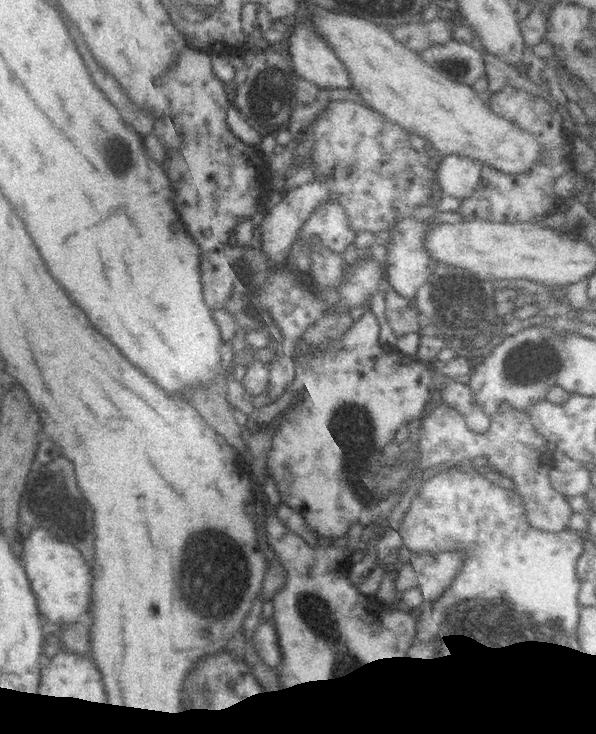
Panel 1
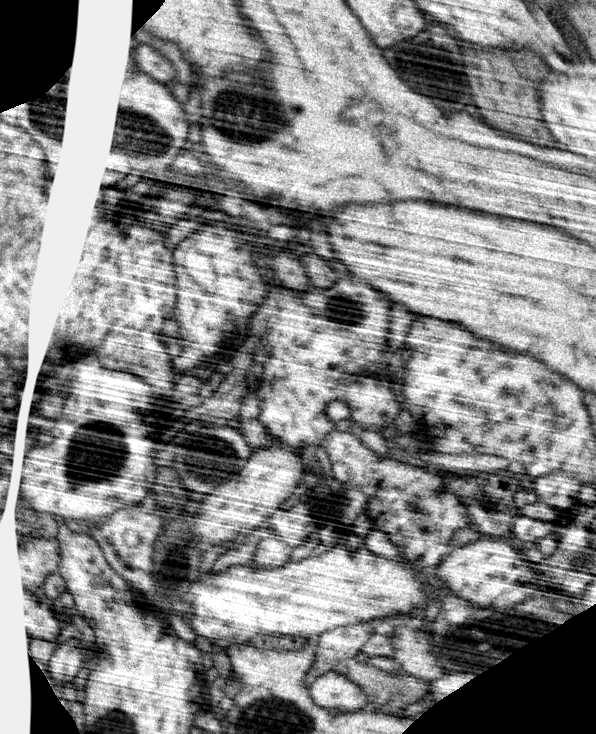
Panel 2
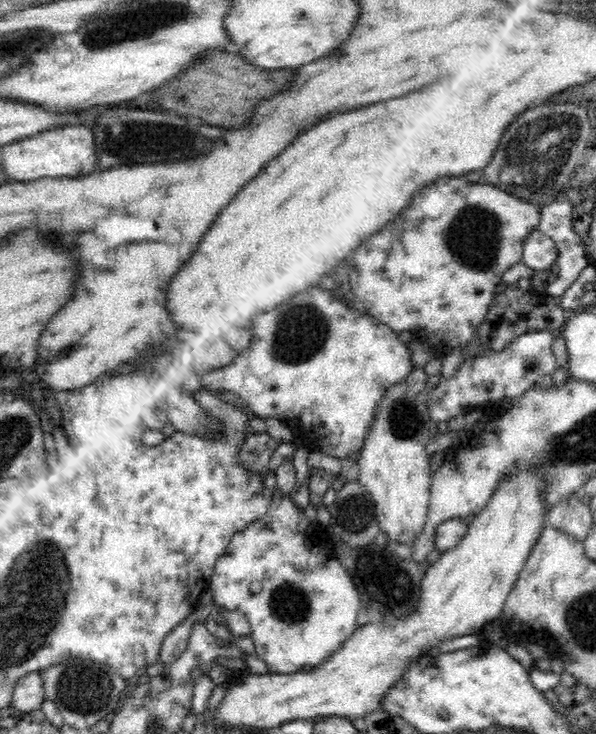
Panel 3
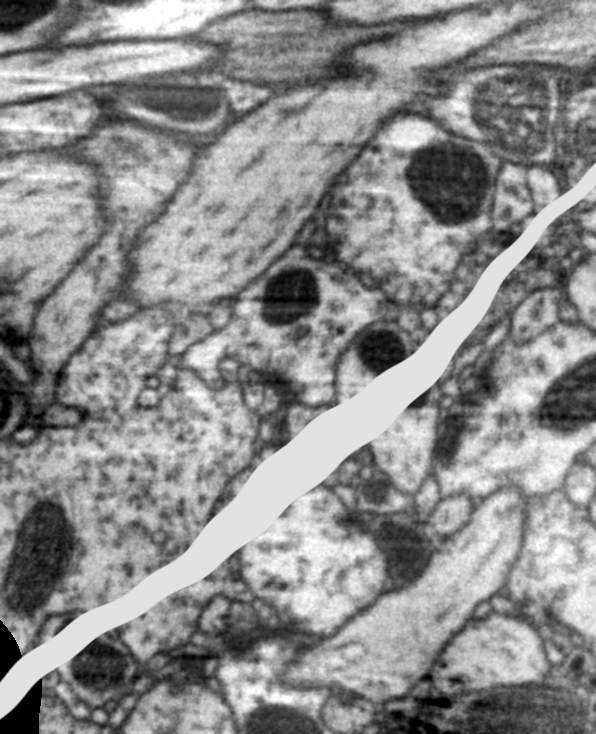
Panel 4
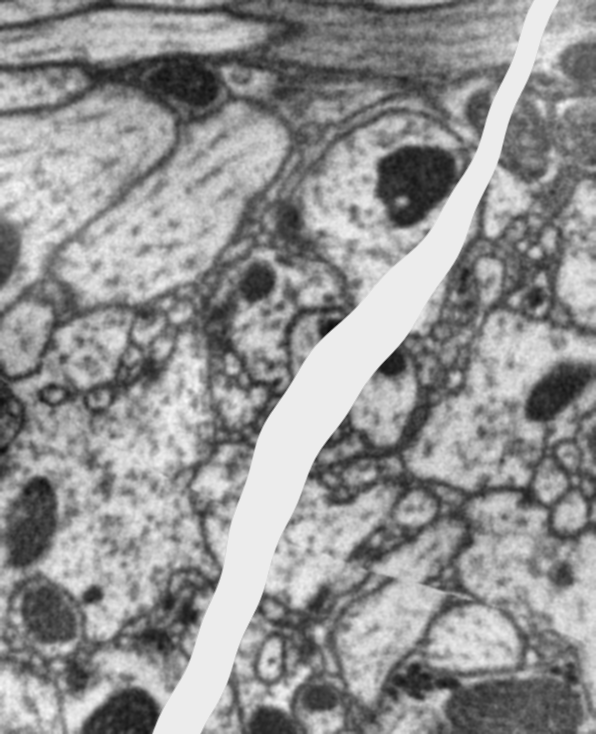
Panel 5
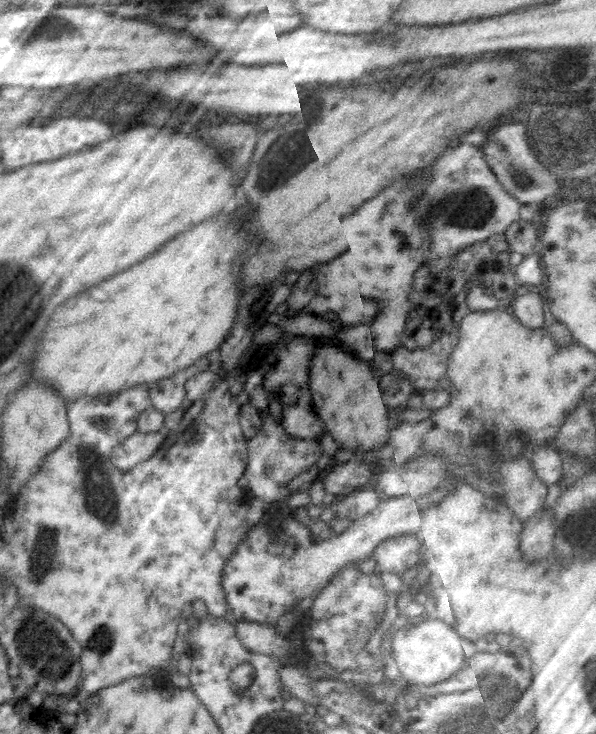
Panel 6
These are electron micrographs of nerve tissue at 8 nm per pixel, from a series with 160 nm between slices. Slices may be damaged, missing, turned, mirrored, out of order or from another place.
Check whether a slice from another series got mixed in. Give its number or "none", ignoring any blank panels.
none

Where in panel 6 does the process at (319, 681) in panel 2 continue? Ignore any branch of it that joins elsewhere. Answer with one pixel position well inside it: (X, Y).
(536, 538)

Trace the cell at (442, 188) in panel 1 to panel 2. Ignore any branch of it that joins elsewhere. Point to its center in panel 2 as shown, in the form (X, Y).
(271, 554)

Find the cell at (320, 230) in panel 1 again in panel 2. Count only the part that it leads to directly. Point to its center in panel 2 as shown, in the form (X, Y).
(408, 504)

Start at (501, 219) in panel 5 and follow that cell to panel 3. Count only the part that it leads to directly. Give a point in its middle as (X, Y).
(539, 252)

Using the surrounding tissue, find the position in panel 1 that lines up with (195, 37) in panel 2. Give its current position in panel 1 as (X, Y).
(224, 671)

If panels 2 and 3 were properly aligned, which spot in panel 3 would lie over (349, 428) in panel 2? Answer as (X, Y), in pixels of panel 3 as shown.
(401, 382)

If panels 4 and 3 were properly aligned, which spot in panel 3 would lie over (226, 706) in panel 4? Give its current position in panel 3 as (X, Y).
(208, 730)

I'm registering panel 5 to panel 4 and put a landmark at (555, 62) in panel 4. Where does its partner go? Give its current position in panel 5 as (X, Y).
(557, 68)

